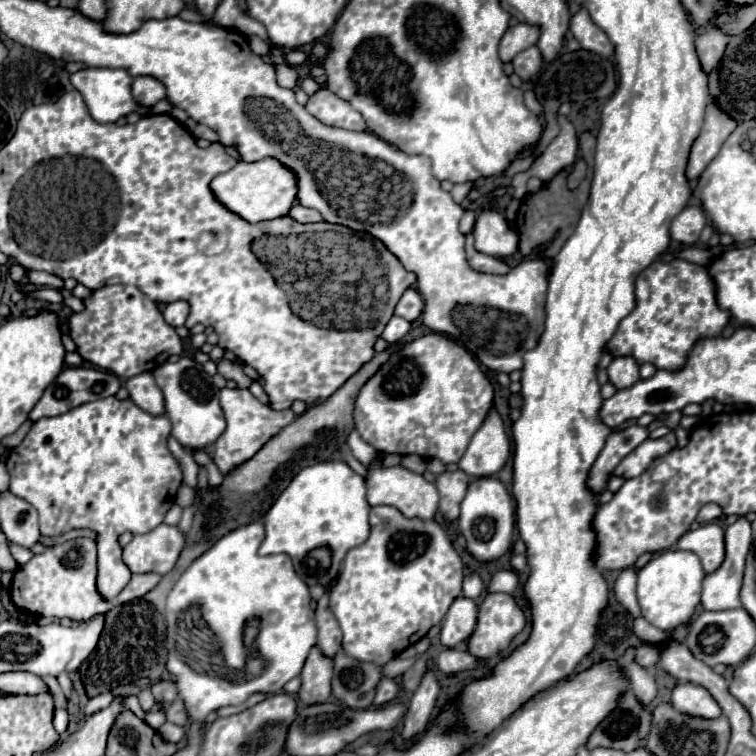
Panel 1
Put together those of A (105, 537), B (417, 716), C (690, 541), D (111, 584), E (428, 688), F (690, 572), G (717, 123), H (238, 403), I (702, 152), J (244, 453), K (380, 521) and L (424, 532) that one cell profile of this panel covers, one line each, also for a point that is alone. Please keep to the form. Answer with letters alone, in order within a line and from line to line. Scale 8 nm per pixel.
A D
B E
C
F
G I
H J
K L

